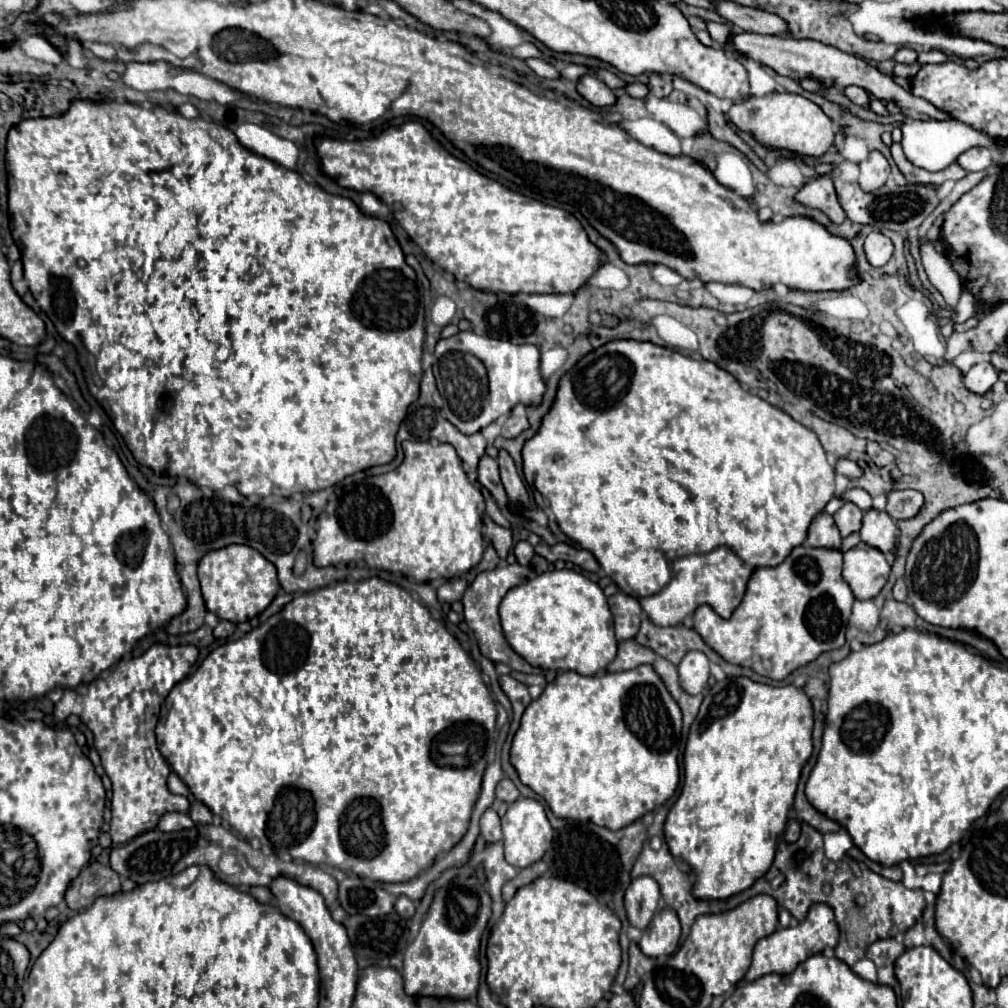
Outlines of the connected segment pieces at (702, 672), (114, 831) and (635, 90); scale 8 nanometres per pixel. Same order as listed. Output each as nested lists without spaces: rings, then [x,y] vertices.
[[[690,650],[678,664],[678,672],[680,672],[680,686],[688,694],[700,694],[710,676],[710,662],[704,652]]]
[[[152,644],[142,656],[124,658],[104,678],[90,682],[86,694],[64,690],[62,700],[54,704],[56,716],[78,714],[80,720],[94,732],[94,746],[114,788],[114,808],[110,820],[110,836],[114,844],[124,844],[138,834],[156,828],[160,814],[166,814],[168,810],[188,812],[188,798],[174,796],[166,786],[170,768],[156,748],[154,726],[158,722],[160,704],[170,694],[172,686],[186,678],[196,658],[198,648],[192,644]]]
[[[628,84],[624,92],[630,94],[632,98],[646,98],[650,94],[650,86],[648,84]]]

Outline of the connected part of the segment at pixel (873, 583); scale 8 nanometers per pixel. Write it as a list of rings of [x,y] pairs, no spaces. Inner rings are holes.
[[[864,542],[844,552],[842,578],[852,588],[858,600],[874,598],[886,584],[890,574],[890,564],[886,556]]]

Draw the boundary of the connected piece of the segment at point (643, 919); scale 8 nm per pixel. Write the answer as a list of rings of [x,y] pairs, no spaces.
[[[640,876],[632,880],[624,896],[624,906],[632,926],[644,930],[652,916],[660,908],[660,888],[652,876]]]

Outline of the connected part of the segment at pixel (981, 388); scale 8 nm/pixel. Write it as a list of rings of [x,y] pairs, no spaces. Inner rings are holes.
[[[980,362],[974,364],[966,374],[964,374],[964,386],[972,390],[974,394],[986,394],[994,382],[998,380],[998,372],[990,362]]]

